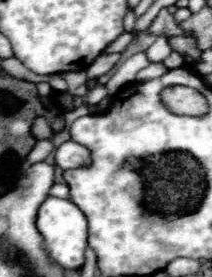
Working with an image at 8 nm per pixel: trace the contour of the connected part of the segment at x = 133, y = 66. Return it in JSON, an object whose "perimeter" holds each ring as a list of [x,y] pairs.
{"perimeter":[[[136,53],[136,55],[132,55],[132,57],[128,57],[128,59],[116,69],[116,73],[108,79],[108,83],[106,83],[108,93],[114,95],[114,93],[118,93],[122,87],[134,83],[134,81],[136,81],[136,73],[138,73],[140,69],[144,69],[148,63],[150,63],[150,61],[146,59],[146,53]]]}

